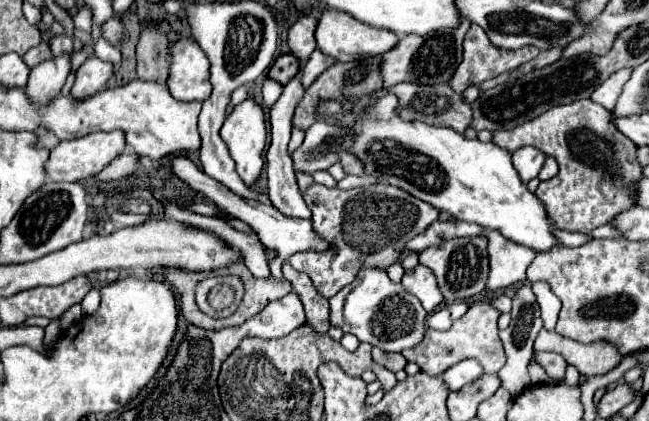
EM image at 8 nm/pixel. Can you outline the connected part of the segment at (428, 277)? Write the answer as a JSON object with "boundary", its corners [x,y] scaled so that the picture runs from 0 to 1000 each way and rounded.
{"boundary":[[[643,632],[639,641],[624,646],[618,675],[630,698],[646,708],[646,717],[652,722],[652,732],[658,741],[667,741],[683,717],[683,703],[673,684],[673,665],[670,665],[667,646],[655,632]]]}

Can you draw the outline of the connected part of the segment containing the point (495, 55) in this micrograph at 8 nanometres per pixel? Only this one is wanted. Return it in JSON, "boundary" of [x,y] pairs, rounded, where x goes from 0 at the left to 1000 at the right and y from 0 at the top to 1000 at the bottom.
{"boundary":[[[726,57],[723,76],[720,76],[720,86],[716,86],[716,105],[713,105],[713,109],[716,109],[713,147],[704,157],[698,185],[692,190],[692,204],[695,204],[701,219],[713,219],[713,214],[716,214],[720,204],[726,204],[726,200],[738,204],[738,200],[747,195],[747,190],[757,190],[757,185],[763,185],[763,181],[769,181],[769,176],[775,176],[775,171],[784,171],[784,166],[790,166],[790,162],[815,147],[818,138],[824,138],[827,124],[831,124],[824,109],[809,109],[809,114],[792,121],[763,114],[763,109],[753,100],[753,90],[750,90],[750,81],[744,76],[744,67],[738,67],[735,57]]]}

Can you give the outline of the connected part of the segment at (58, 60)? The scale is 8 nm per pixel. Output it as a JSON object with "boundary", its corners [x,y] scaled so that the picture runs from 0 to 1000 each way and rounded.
{"boundary":[[[97,124],[94,133],[79,133],[76,143],[57,152],[48,166],[45,195],[42,195],[42,223],[48,238],[69,247],[94,219],[103,181],[109,171],[109,133],[112,133],[112,124]]]}

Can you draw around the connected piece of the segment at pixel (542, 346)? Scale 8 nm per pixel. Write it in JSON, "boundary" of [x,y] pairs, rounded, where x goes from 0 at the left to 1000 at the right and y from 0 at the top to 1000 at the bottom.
{"boundary":[[[834,784],[824,803],[821,831],[849,831],[864,841],[874,865],[883,865],[895,888],[932,888],[941,874],[948,874],[957,855],[957,841],[941,827],[941,817],[917,812],[917,817],[892,817],[883,808],[874,808],[855,789]]]}

